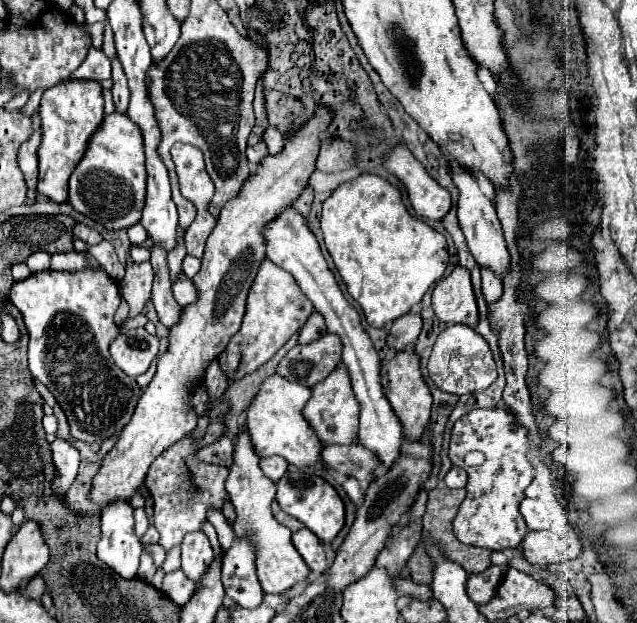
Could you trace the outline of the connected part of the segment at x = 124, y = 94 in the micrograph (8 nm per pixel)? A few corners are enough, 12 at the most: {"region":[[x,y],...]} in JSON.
{"region":[[118,59],[112,61],[116,111],[126,113],[130,89]]}

